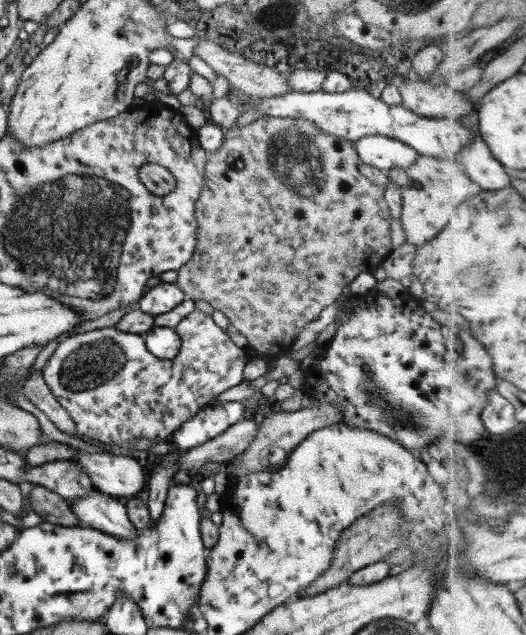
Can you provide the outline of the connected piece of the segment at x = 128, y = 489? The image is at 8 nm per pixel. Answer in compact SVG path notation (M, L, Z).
M81 452L70 460L90 476L96 489L112 497L132 499L146 487L145 468L137 458Z

